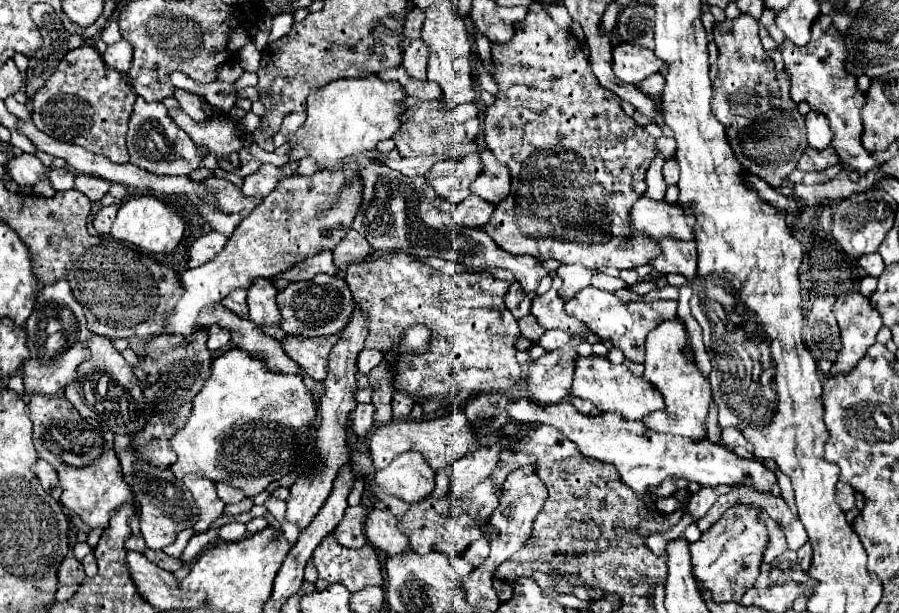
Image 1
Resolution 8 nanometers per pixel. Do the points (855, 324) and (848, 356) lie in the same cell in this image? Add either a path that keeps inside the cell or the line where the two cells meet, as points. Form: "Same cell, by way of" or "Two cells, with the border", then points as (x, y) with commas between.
Same cell, by way of (851, 340)

